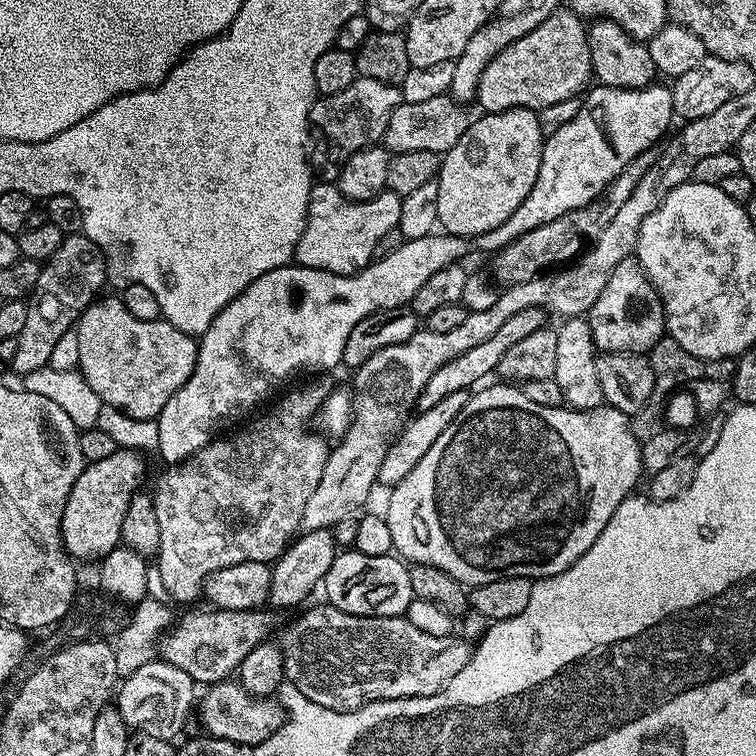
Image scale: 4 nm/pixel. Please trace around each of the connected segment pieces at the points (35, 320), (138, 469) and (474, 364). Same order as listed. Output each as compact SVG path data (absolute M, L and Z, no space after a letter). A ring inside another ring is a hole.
M65 235L62 246L58 246L58 250L54 250L54 254L49 260L43 261L38 274L38 282L34 286L30 299L27 301L28 317L26 318L26 326L22 326L20 335L15 339L16 349L10 365L11 371L13 373L17 372L17 377L23 378L29 376L34 370L42 370L49 367L54 346L57 345L62 334L66 334L67 331L74 328L76 321L80 319L81 312L103 293L100 291L104 288L104 279L109 279L109 276L110 269L105 249L99 248L92 241L91 235Z
M117 447L110 458L102 458L102 462L88 464L74 482L70 490L70 498L66 498L66 510L62 516L62 538L64 551L73 561L99 561L110 550L120 543L122 521L126 519L126 506L130 506L130 498L141 491L144 480L144 460L132 448Z
M543 308L519 311L518 314L509 318L491 338L486 338L486 342L473 346L471 350L466 350L466 354L458 354L458 358L450 358L450 362L446 362L444 366L434 370L430 382L426 382L422 394L416 400L416 408L430 410L430 406L442 402L442 398L447 398L449 394L458 394L458 390L475 389L481 382L487 381L489 379L487 376L499 369L502 354L506 354L506 350L510 350L510 346L514 346L514 342L522 342L522 338L534 334L534 330L545 327L546 320L544 319L546 319L546 313ZM479 380L484 381L479 382Z

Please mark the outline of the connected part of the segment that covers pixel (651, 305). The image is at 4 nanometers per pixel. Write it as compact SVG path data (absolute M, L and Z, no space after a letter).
M634 258L618 262L610 282L598 294L598 302L586 314L592 328L592 341L600 352L635 352L647 354L666 334L664 307L656 288Z

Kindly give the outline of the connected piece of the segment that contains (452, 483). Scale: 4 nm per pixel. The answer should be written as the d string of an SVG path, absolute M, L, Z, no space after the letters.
M508 382L499 383L489 383L484 386L489 386L489 388L481 387L469 395L466 406L462 406L454 422L450 422L446 430L442 430L438 442L430 446L422 462L418 462L418 466L414 466L414 470L410 470L410 474L406 474L402 482L391 485L389 492L392 493L388 496L386 515L390 535L394 538L395 555L403 558L409 565L425 564L434 566L438 570L446 570L450 578L454 578L465 586L475 586L494 582L498 578L514 578L515 576L524 576L527 580L535 582L549 579L554 574L562 574L562 570L566 570L575 560L582 558L582 554L586 554L590 546L594 546L598 534L606 530L606 522L614 518L614 510L618 510L618 506L623 504L625 498L635 489L632 487L644 472L644 453L641 441L637 440L632 433L629 417L619 412L617 408L601 406L581 412L567 406L558 408L538 406L538 402L530 402L530 398L526 398L526 394L522 394L519 387Z

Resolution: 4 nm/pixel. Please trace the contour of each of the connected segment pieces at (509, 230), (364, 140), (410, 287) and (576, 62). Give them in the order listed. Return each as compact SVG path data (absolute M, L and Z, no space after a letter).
M660 82L645 88L593 87L581 99L578 114L546 137L538 178L534 178L530 194L526 194L522 206L518 206L502 226L479 236L481 250L494 254L514 238L526 234L526 230L546 226L546 222L554 222L554 218L562 218L562 214L570 214L570 210L597 200L642 150L657 147L669 135L672 120L672 89L665 85L663 88Z
M360 76L346 90L338 94L320 96L313 100L308 115L310 125L310 156L318 169L318 176L324 182L340 179L340 168L354 154L363 148L379 145L386 134L390 114L402 102L400 89L394 84L374 82L374 78Z
M433 234L405 240L398 250L373 259L361 272L352 276L339 276L317 268L285 266L262 274L262 278L254 278L254 282L239 292L199 337L194 374L186 380L186 386L182 386L182 390L162 406L154 421L156 444L160 447L161 458L165 460L163 463L168 466L181 464L225 430L239 425L239 420L247 412L255 413L259 404L267 405L277 395L276 387L283 380L298 375L300 371L328 374L324 372L343 361L346 338L350 338L350 330L354 330L362 318L382 310L411 305L422 282L428 281L437 270L442 270L442 266L450 266L461 259L464 244L466 240L462 236Z
M561 6L555 8L544 22L534 26L534 30L530 30L522 38L507 44L488 63L486 70L482 70L482 78L478 78L475 103L477 105L481 104L485 113L505 112L511 108L539 110L546 106L554 106L554 102L563 102L566 98L580 96L593 83L593 80L590 46L588 45L588 29L585 21L571 8Z

